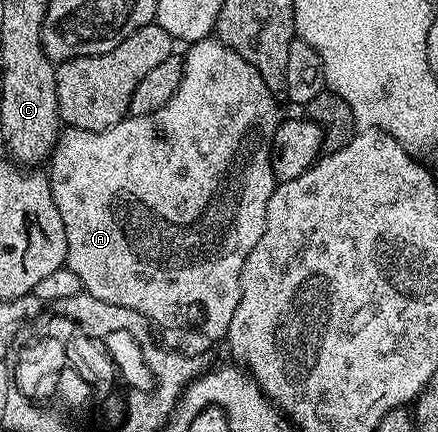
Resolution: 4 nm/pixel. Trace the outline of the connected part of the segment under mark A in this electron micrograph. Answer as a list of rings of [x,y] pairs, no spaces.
[[[216,36],[192,43],[186,50],[189,51],[183,54],[183,80],[175,96],[171,96],[171,100],[167,100],[167,104],[163,104],[159,112],[134,118],[127,116],[119,124],[106,130],[62,129],[57,146],[48,159],[47,173],[55,208],[59,208],[59,216],[67,232],[65,265],[71,272],[75,272],[75,276],[79,276],[82,291],[89,293],[96,300],[103,300],[110,308],[134,309],[157,328],[181,328],[186,320],[203,319],[203,325],[211,334],[217,334],[224,339],[231,328],[231,316],[235,316],[235,308],[239,304],[243,264],[247,256],[251,256],[251,248],[259,244],[259,236],[263,236],[267,204],[273,195],[275,179],[271,152],[279,121],[278,95],[271,88],[267,88],[263,76],[259,76],[259,72],[250,62],[243,60],[239,52],[223,44]]]

